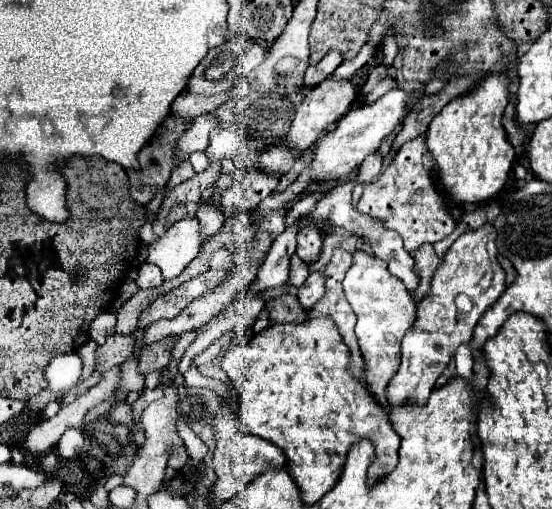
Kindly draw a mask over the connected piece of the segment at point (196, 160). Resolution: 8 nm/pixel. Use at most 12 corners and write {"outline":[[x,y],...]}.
{"outline":[[204,152],[190,154],[194,172],[208,168],[208,158]]}

